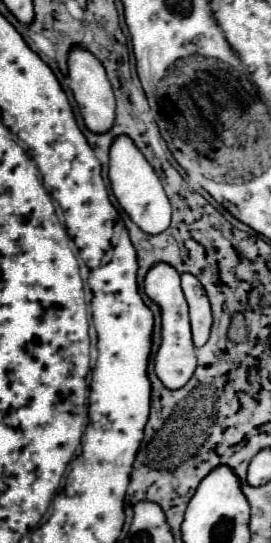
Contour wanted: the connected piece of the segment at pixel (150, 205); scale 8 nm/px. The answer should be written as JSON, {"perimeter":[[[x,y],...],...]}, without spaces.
{"perimeter":[[[125,135],[117,137],[111,145],[111,163],[109,163],[109,181],[111,191],[123,211],[131,217],[131,221],[145,233],[157,235],[163,233],[171,223],[171,205],[165,197],[163,185],[159,177],[155,175],[153,167],[147,163],[147,159],[141,155],[141,151],[133,145],[133,141]]]}

